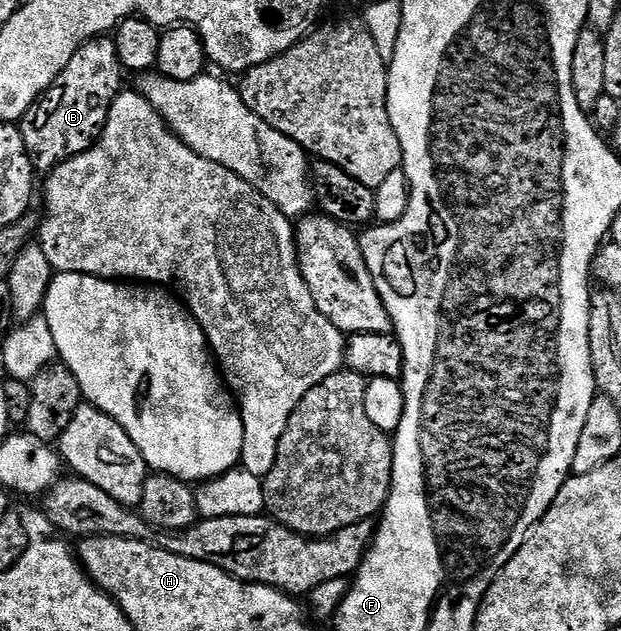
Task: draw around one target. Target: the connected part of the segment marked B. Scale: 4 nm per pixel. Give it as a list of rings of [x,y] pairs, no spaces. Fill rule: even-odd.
[[[103,35],[92,41],[86,41],[76,51],[76,55],[72,55],[68,67],[64,67],[64,71],[60,71],[60,75],[55,79],[54,86],[42,94],[42,100],[20,122],[28,159],[39,174],[49,175],[58,165],[88,151],[98,142],[106,126],[108,111],[118,98],[118,94],[123,92],[122,76],[124,76],[124,70],[116,55],[113,36]]]

